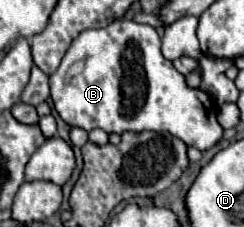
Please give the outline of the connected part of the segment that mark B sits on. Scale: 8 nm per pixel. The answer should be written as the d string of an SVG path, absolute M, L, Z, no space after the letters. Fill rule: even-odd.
M117 19L103 29L83 31L67 49L59 69L49 75L51 99L59 113L59 117L71 125L85 131L95 127L105 133L125 133L125 131L167 131L191 147L199 151L211 149L223 135L223 127L217 123L217 107L215 101L207 93L199 89L189 89L185 85L185 77L161 55L161 39L151 25L141 25L131 19ZM83 63L81 73L73 75L65 81L71 65Z

